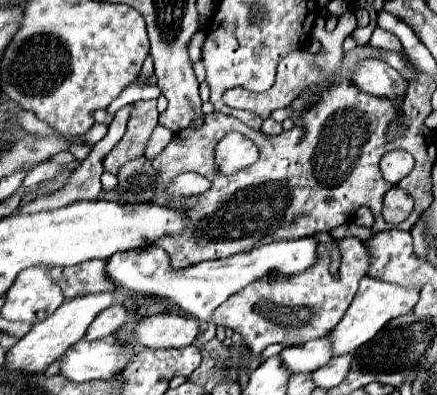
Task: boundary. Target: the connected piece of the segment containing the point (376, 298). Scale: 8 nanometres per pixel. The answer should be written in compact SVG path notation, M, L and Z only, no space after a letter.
M365 275L359 283L359 291L351 307L345 313L345 319L341 319L341 323L329 335L333 341L333 355L343 355L365 345L369 339L373 339L373 335L377 335L385 327L385 323L389 323L389 319L395 319L413 311L417 299L419 299L417 287L401 287L401 285L385 283L381 279L373 279L371 275Z

